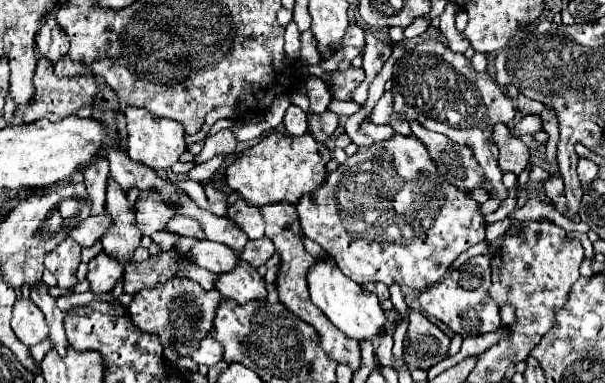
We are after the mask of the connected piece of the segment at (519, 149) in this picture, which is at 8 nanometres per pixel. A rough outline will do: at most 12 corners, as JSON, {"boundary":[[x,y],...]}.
{"boundary":[[496,124],[498,166],[516,176],[528,166],[528,146]]}

